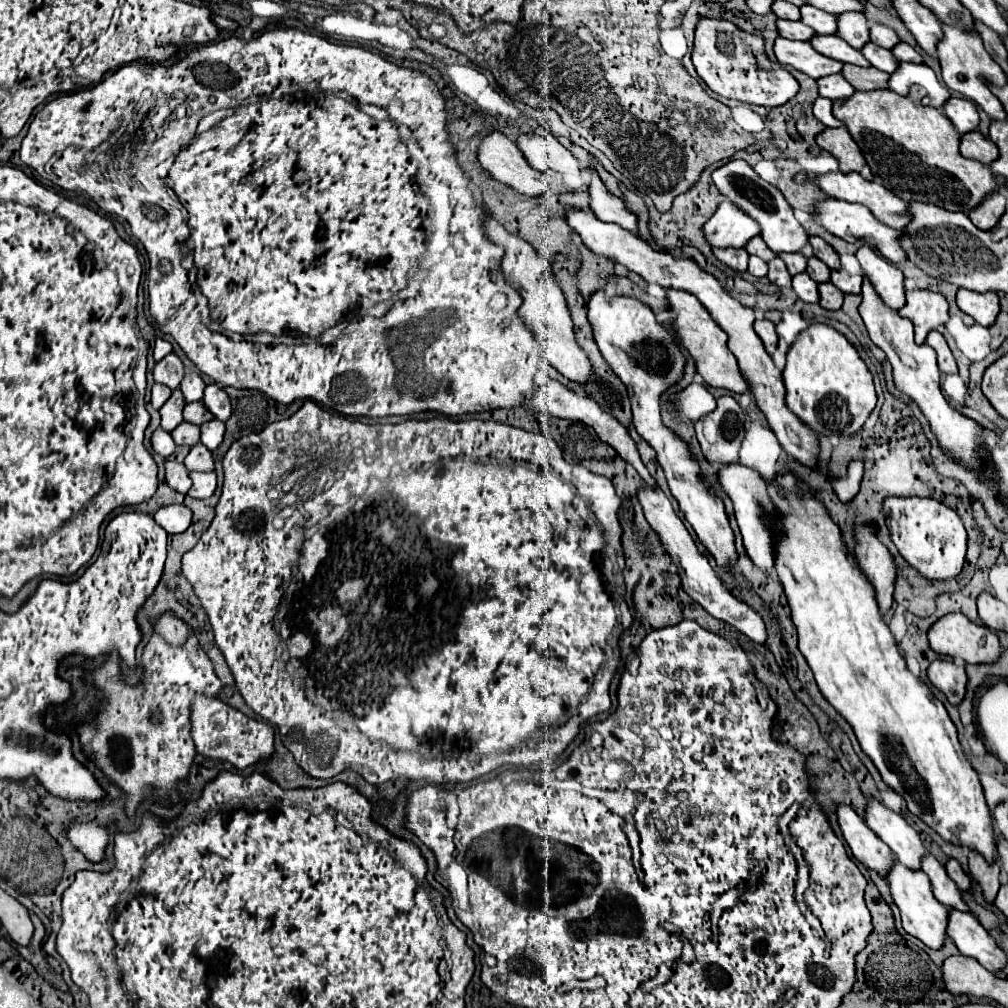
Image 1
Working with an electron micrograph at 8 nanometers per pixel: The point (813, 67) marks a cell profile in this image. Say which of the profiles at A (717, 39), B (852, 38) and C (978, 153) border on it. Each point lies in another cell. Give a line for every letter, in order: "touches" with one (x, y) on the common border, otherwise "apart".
A: touches (781, 64)
B: apart
C: apart

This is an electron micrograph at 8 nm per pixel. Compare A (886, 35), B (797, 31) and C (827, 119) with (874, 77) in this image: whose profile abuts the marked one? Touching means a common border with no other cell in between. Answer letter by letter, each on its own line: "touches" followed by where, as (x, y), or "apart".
A: apart
B: apart
C: apart

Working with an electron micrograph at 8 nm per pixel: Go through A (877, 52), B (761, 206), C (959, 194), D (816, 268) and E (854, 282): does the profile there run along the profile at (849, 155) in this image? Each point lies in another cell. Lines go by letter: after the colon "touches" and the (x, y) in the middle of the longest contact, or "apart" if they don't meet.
A: apart
B: apart
C: touches (860, 151)
D: apart
E: apart

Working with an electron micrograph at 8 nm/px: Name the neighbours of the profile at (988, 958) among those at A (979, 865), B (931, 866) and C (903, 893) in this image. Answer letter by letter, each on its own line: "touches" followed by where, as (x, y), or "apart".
A: apart
B: touches (959, 909)
C: touches (947, 922)

